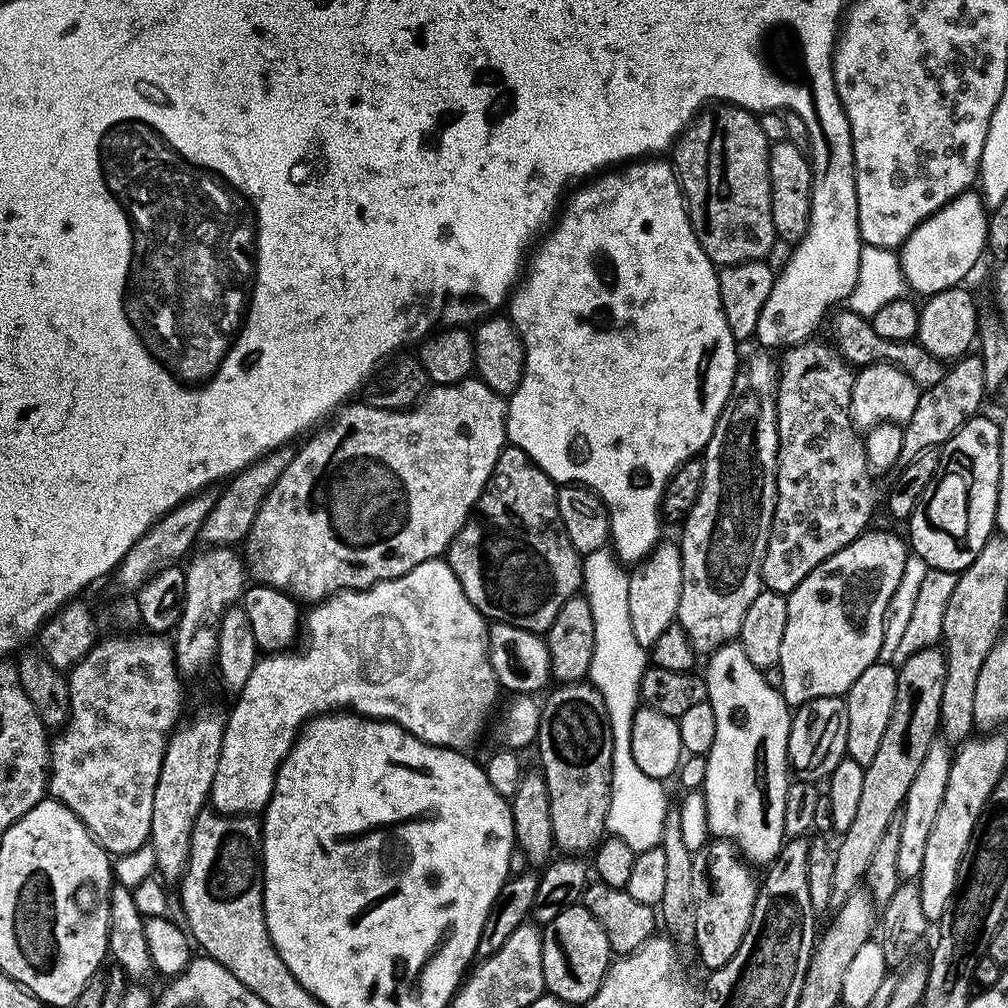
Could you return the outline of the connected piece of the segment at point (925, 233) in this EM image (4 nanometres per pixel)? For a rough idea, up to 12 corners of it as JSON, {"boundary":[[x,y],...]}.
{"boundary":[[979,191],[925,218],[898,252],[927,298],[964,282],[985,255]]}

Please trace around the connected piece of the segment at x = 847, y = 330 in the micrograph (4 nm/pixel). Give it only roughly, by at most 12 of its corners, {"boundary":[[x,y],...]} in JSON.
{"boundary":[[837,311],[831,343],[853,366],[894,364],[923,390],[945,361],[919,342],[890,342],[871,319]]}

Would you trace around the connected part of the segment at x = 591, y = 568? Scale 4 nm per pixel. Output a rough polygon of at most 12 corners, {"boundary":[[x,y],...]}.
{"boundary":[[583,557],[594,614],[587,679],[611,726],[607,831],[659,845],[664,784],[632,758],[650,656],[630,626],[625,565]]}

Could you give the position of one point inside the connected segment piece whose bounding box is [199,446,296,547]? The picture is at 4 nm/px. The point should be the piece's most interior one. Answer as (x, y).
(234, 511)

